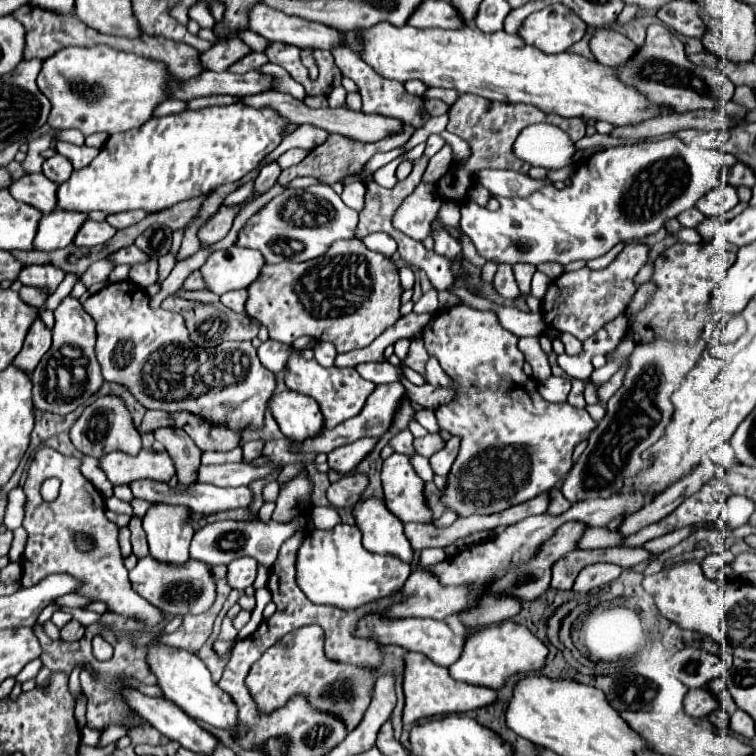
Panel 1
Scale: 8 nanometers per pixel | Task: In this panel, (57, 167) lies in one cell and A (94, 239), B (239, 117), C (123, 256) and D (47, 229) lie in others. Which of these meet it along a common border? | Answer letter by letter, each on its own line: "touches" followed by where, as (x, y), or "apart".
A: apart
B: touches (67, 178)
C: apart
D: apart

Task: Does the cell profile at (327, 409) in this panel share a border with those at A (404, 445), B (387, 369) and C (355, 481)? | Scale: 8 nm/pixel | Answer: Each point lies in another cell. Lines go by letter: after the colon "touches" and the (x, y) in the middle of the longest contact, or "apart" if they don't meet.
A: apart
B: touches (364, 377)
C: apart

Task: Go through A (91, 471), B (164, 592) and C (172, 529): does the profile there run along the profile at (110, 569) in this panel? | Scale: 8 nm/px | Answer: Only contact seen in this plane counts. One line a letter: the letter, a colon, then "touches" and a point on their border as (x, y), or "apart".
A: touches (90, 481)
B: touches (141, 595)
C: apart

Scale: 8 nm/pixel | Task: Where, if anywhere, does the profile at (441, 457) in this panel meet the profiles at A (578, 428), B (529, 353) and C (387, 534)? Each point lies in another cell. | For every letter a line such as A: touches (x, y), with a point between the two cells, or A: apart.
A: touches (456, 455)
B: apart
C: apart

